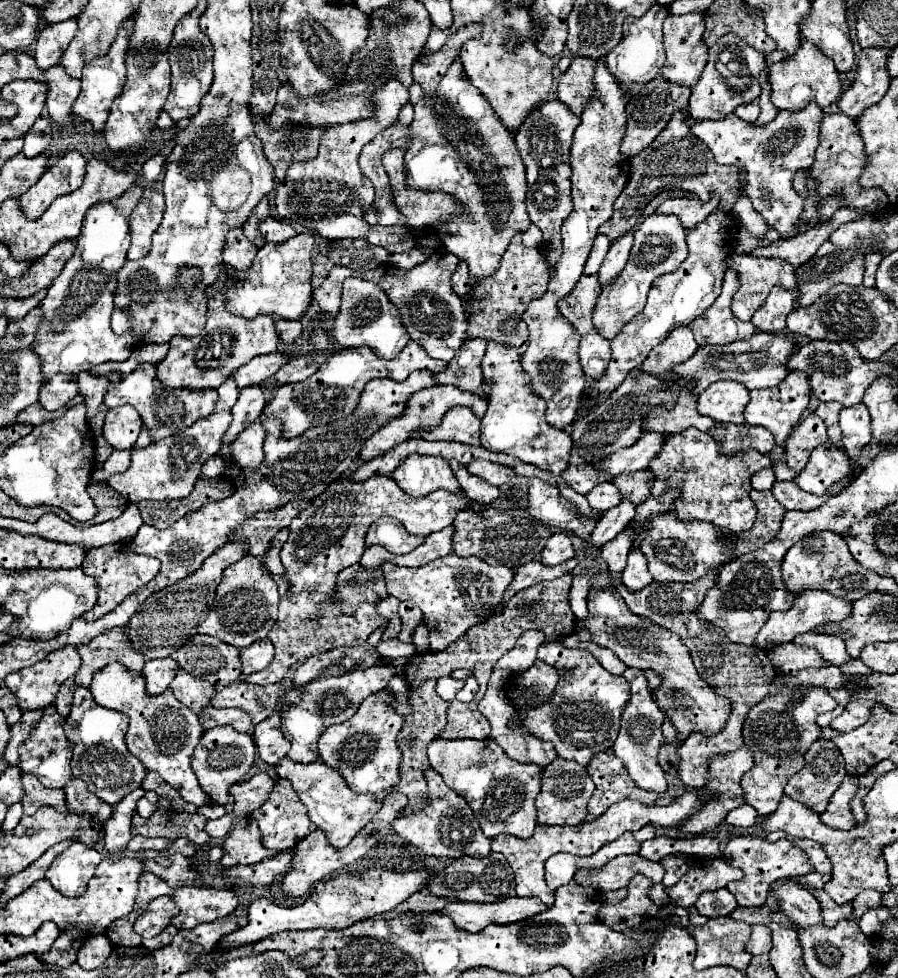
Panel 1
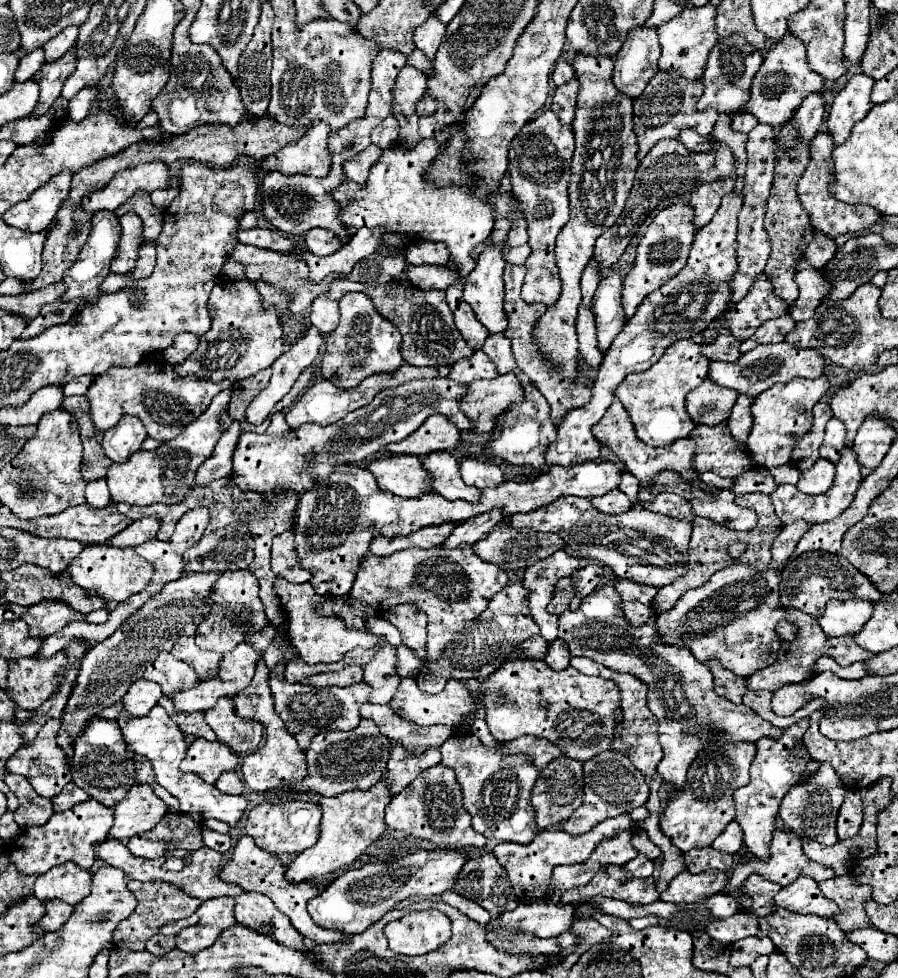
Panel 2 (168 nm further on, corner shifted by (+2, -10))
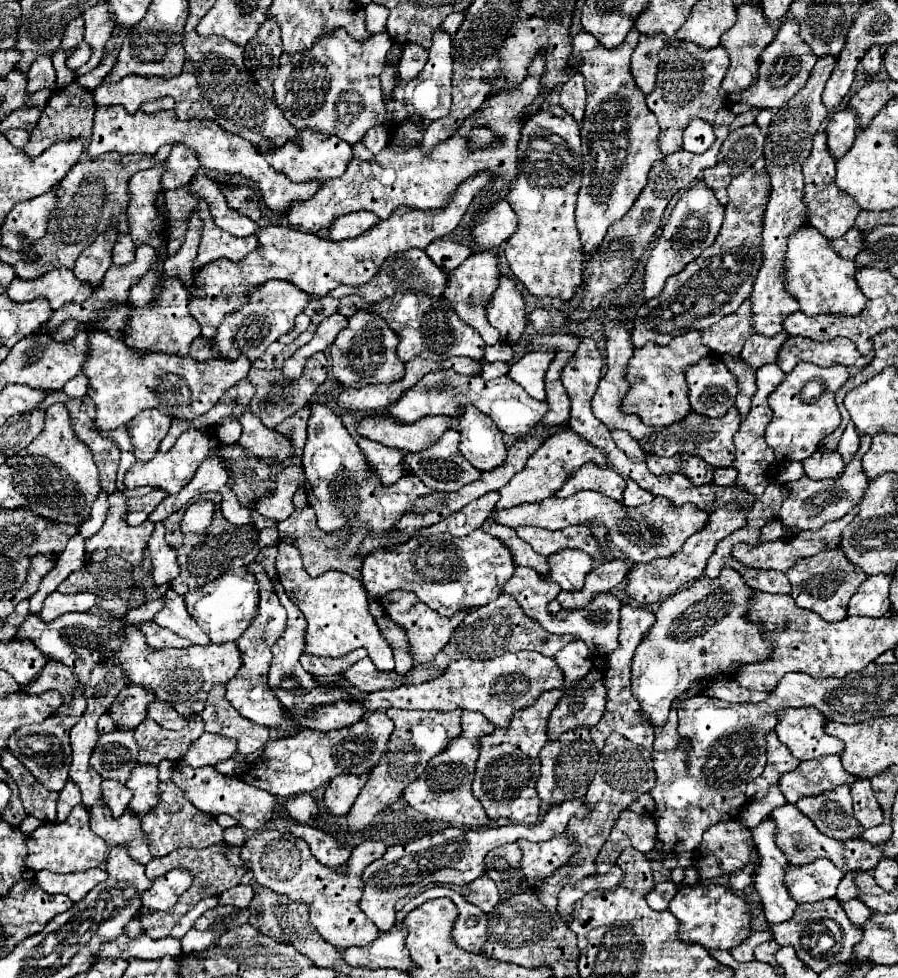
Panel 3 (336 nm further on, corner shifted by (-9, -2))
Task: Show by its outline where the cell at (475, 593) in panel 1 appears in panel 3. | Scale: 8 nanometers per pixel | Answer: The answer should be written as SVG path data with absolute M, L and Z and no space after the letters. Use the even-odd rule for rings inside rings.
M473 530L461 538L449 534L413 536L391 552L375 550L365 558L363 584L377 600L391 590L415 592L421 602L449 618L459 610L485 606L495 600L501 594L501 584L513 576L513 570L509 548L483 530Z

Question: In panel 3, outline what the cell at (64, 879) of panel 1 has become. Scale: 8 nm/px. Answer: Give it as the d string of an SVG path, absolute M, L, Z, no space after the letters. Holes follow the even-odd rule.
M91 868L85 872L71 872L71 874L39 872L35 880L47 894L65 894L73 902L79 902L95 884L107 880L107 872L101 868Z

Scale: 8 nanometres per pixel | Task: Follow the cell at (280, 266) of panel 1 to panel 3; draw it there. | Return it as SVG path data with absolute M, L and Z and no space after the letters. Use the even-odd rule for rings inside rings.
M353 212L349 216L339 216L333 222L333 228L329 230L329 240L341 242L341 240L351 240L367 232L369 228L377 226L379 218L373 212Z

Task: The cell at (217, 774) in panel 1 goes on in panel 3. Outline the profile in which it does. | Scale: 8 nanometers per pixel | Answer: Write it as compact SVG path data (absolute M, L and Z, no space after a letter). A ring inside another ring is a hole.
M203 732L187 750L187 754L183 756L183 760L191 766L191 768L199 768L199 766L213 766L217 762L229 760L235 754L237 742L229 740L229 738L219 738L213 734Z

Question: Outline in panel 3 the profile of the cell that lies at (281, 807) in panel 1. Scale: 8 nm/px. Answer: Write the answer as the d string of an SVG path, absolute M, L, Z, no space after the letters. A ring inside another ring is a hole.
M341 774L341 776L333 778L327 786L327 792L325 792L327 816L329 818L345 816L351 810L355 798L359 796L359 792L367 780L369 780L369 774L361 774L361 776Z

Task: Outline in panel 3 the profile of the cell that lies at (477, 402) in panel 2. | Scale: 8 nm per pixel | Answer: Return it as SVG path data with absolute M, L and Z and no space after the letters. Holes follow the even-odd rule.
M547 348L531 350L527 352L519 362L515 362L509 370L509 378L513 378L517 384L521 384L527 394L535 400L545 400L545 372L549 364L553 362L555 352Z

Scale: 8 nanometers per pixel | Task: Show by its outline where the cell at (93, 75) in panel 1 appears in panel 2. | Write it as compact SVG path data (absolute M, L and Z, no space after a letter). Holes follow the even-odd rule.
M86 86L86 88L82 88L82 90L70 100L70 108L68 108L70 120L82 122L82 120L90 114L90 108L92 108L92 104L98 100L98 96L100 96L98 86Z

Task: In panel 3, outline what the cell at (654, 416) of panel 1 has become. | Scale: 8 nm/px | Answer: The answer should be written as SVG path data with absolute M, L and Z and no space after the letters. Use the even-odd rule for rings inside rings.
M687 332L675 336L669 344L645 344L641 348L633 348L633 356L627 362L625 378L629 382L629 392L621 400L621 412L635 414L641 418L645 426L663 426L683 420L689 414L689 398L687 398L687 384L685 384L685 368L695 364L697 360L709 356L709 348L701 344L701 334Z

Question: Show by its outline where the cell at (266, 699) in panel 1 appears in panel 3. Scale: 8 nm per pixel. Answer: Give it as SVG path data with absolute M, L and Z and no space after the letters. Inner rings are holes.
M217 684L209 690L205 710L201 712L205 732L237 740L237 754L251 756L269 740L269 728L245 720L227 700L225 686Z

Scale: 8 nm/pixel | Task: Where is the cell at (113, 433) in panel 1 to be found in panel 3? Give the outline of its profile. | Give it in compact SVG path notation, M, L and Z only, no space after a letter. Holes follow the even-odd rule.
M143 410L127 424L137 460L149 462L153 458L171 426L171 420L173 416L165 416L157 410Z

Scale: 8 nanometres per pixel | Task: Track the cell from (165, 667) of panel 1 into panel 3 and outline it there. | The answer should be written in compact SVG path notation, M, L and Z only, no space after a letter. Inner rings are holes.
M135 684L125 686L115 702L109 708L111 720L119 730L133 730L145 720L145 708L155 700L147 688L139 688Z

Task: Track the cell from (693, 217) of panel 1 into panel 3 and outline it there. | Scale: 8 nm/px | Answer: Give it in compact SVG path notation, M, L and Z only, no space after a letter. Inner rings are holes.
M747 124L729 132L721 146L717 164L703 172L703 180L715 192L719 204L727 204L727 186L733 180L733 176L753 166L761 158L763 142L765 134L757 124Z

